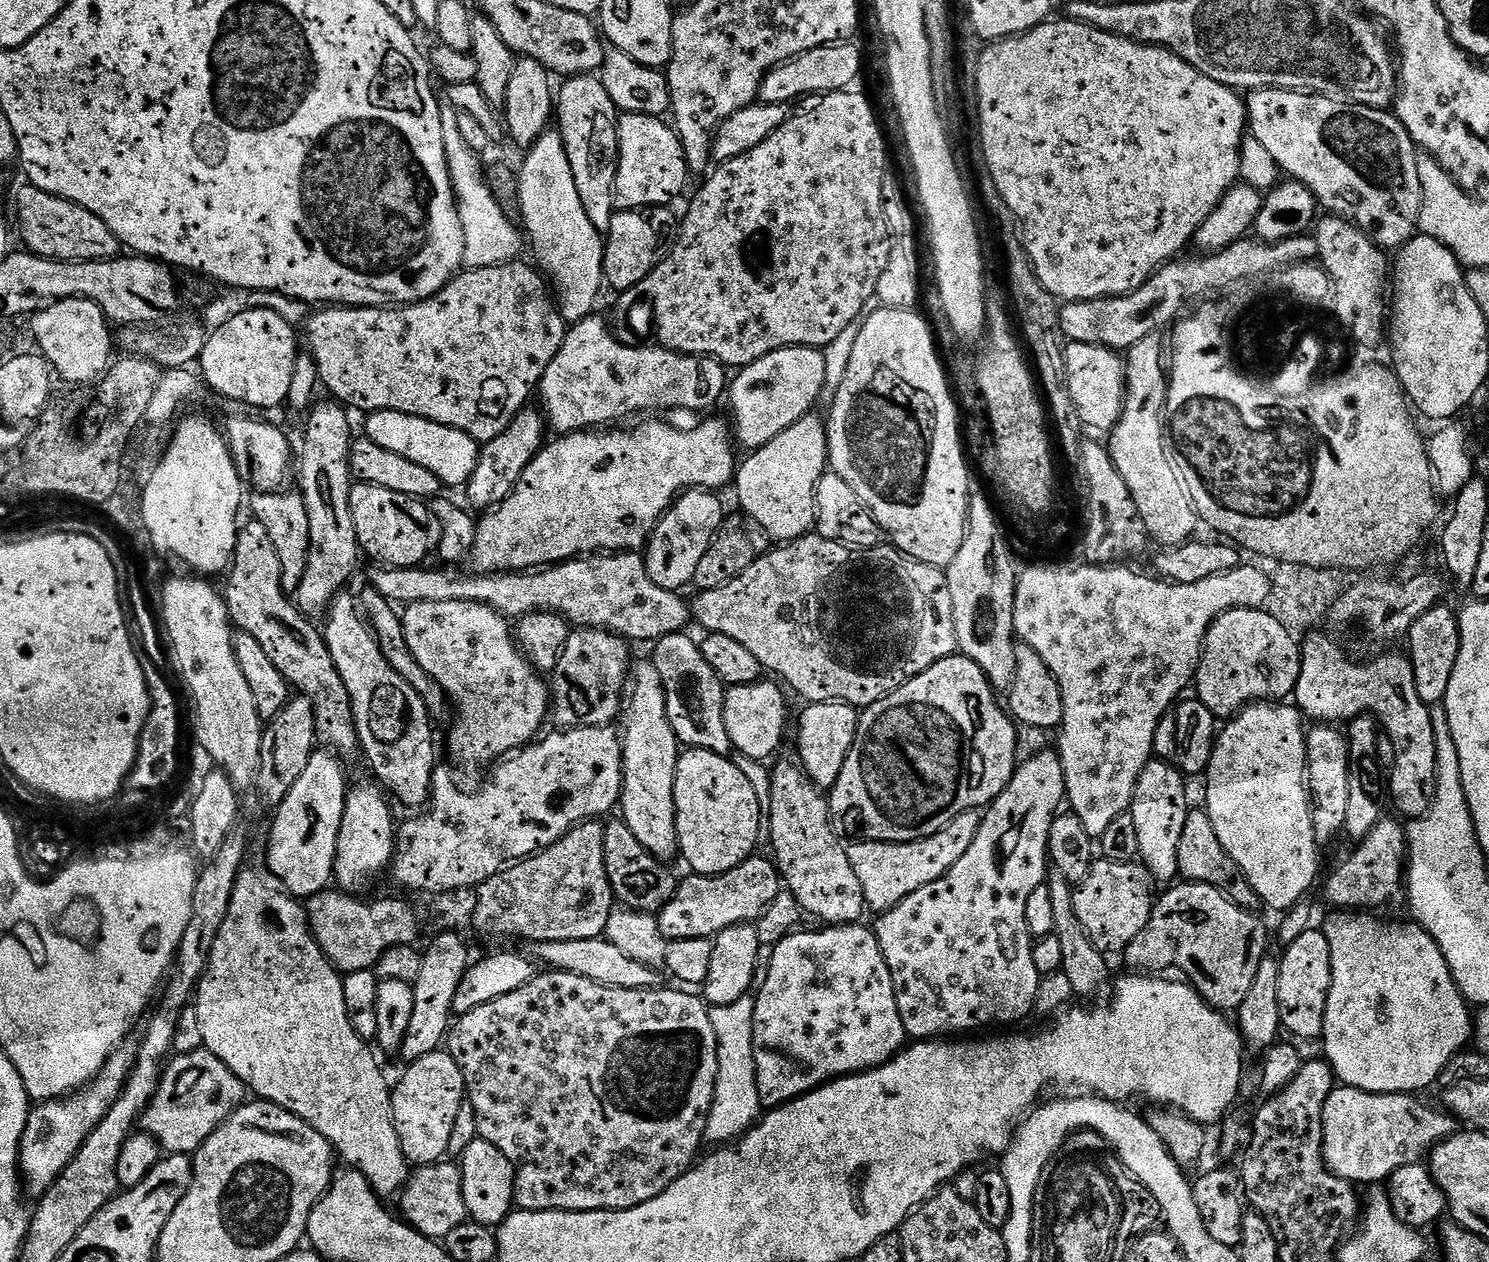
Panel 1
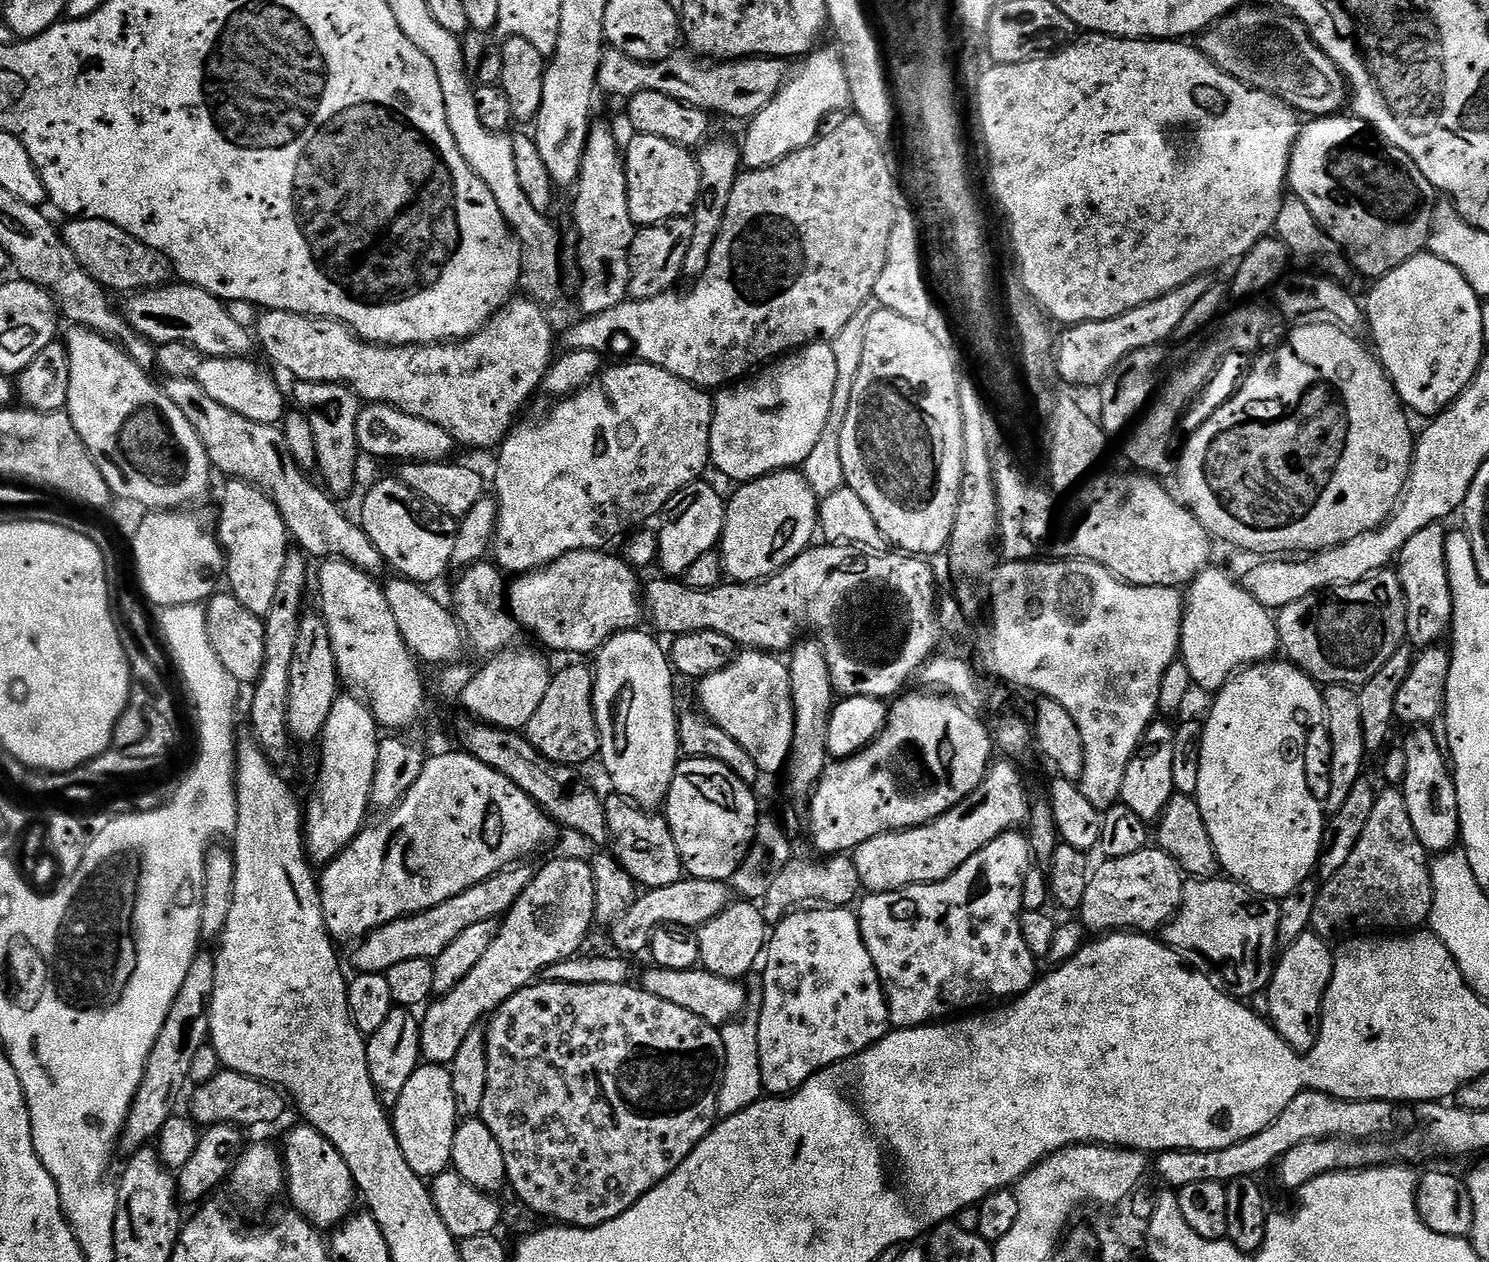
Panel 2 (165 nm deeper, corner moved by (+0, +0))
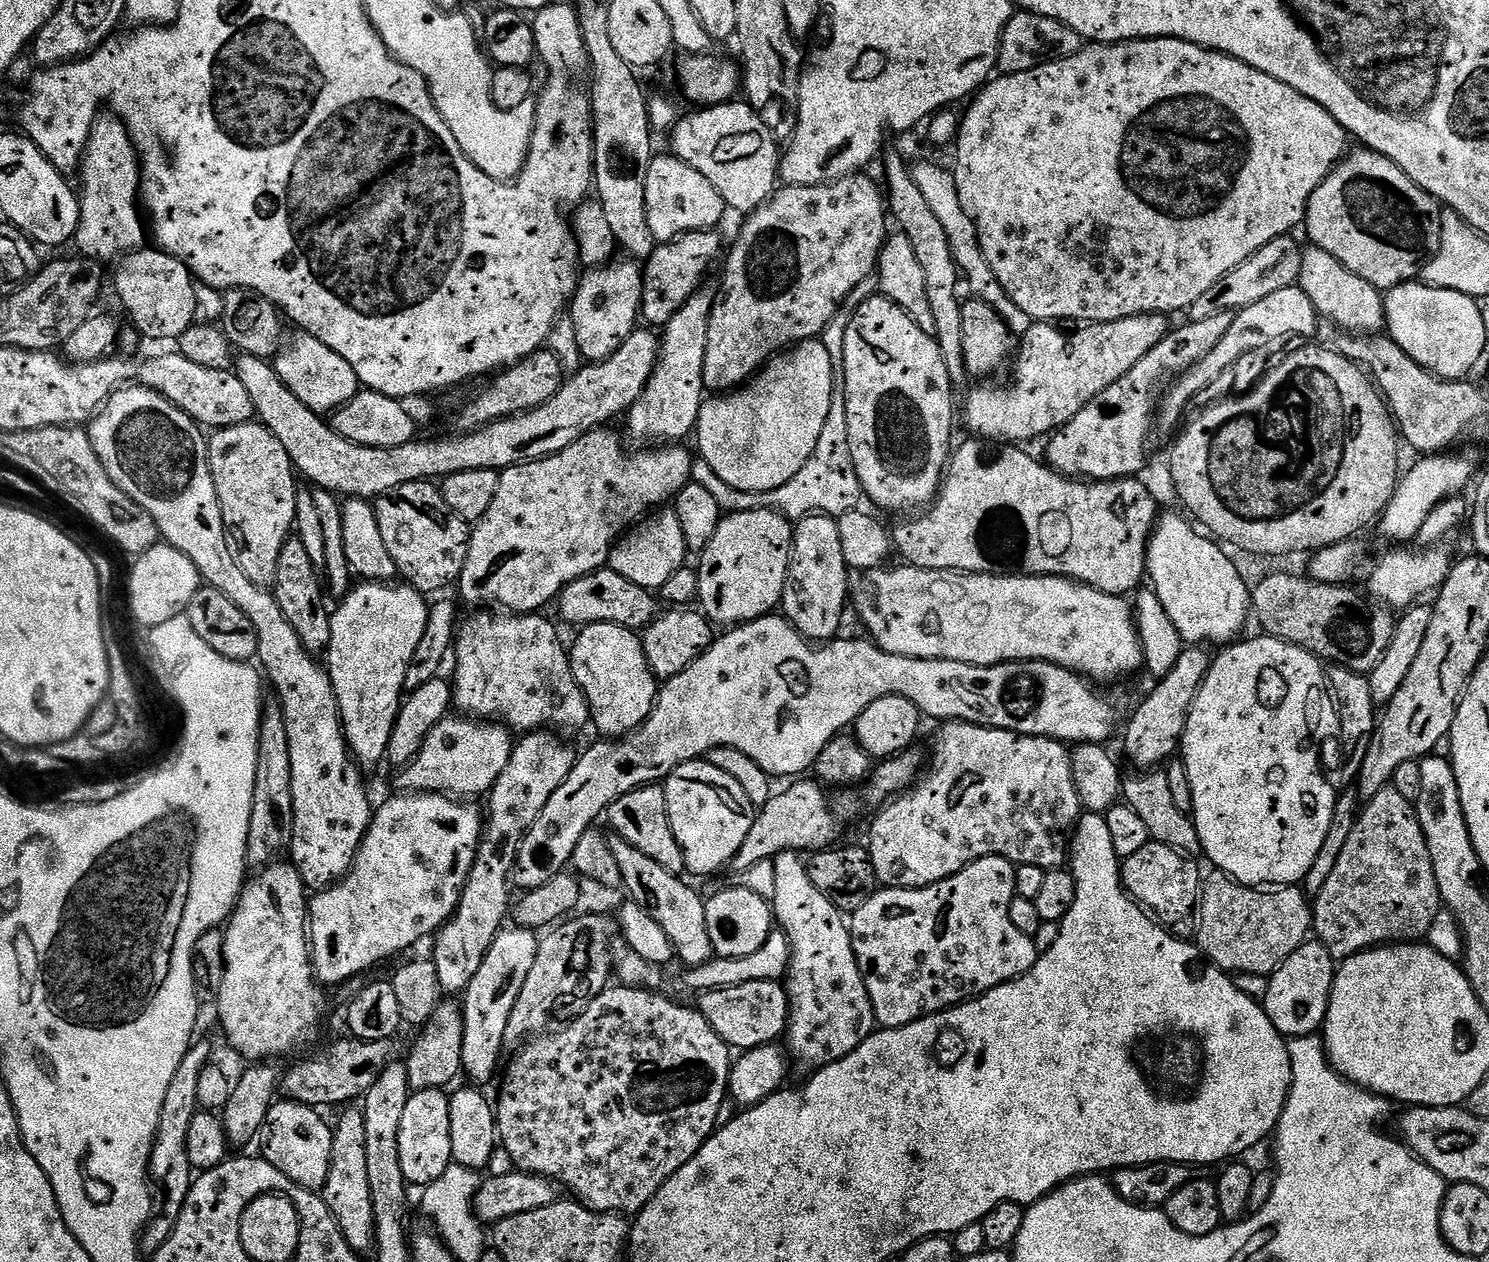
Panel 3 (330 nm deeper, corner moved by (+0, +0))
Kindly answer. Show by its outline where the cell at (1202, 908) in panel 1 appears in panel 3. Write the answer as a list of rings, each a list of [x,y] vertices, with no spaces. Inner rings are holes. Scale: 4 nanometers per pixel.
[[[1219,870],[1211,874],[1213,876],[1209,880],[1207,877],[1202,884],[1195,943],[1201,953],[1224,972],[1241,972],[1244,976],[1261,978],[1271,976],[1279,964],[1286,962],[1286,958],[1290,958],[1290,954],[1294,954],[1294,950],[1298,950],[1298,946],[1302,946],[1309,939],[1313,931],[1312,904],[1309,897],[1300,886],[1280,886],[1275,890],[1261,890],[1249,888],[1247,884],[1239,884]]]

